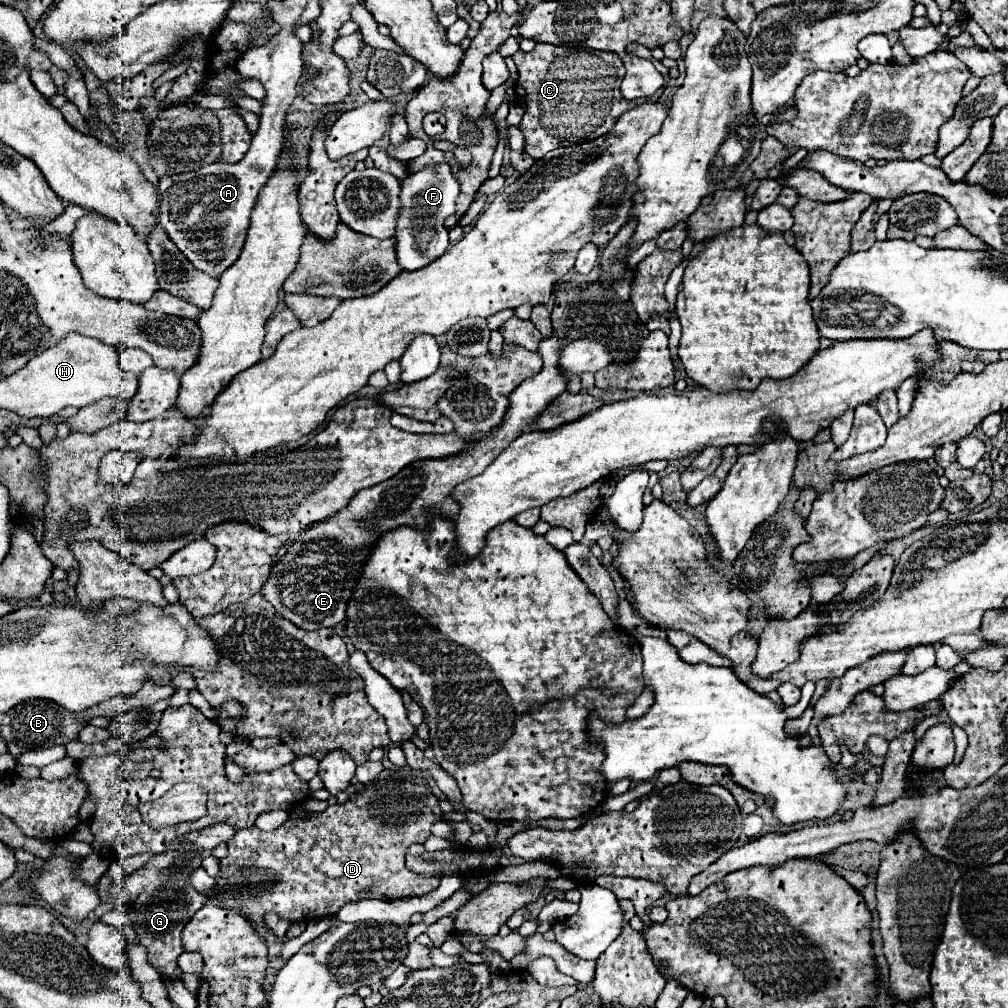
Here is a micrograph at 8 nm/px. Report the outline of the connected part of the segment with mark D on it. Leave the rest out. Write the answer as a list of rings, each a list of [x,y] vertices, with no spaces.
[[[405,767],[405,769],[385,769],[373,783],[367,785],[367,789],[363,793],[355,793],[345,805],[331,805],[327,811],[323,813],[313,813],[309,819],[287,819],[279,829],[271,831],[271,833],[265,833],[257,827],[251,827],[251,829],[241,829],[235,833],[235,837],[231,837],[231,841],[227,841],[227,847],[229,847],[229,853],[225,859],[221,859],[221,873],[217,877],[217,885],[219,885],[219,897],[211,897],[211,901],[219,907],[227,907],[227,909],[237,909],[243,917],[247,917],[253,925],[263,925],[263,915],[267,911],[277,911],[283,919],[291,921],[291,923],[297,923],[297,921],[309,921],[309,919],[317,919],[317,917],[333,917],[341,905],[349,903],[349,901],[359,901],[359,899],[403,899],[403,897],[421,897],[421,895],[427,895],[431,893],[433,889],[439,887],[439,879],[435,877],[427,877],[427,875],[417,875],[417,873],[411,873],[407,867],[405,867],[405,851],[411,843],[425,843],[427,837],[429,837],[429,829],[435,821],[439,821],[443,817],[441,809],[439,809],[439,801],[437,797],[431,793],[429,785],[427,785],[427,779],[421,777],[423,773],[419,771],[413,771],[411,767]]]

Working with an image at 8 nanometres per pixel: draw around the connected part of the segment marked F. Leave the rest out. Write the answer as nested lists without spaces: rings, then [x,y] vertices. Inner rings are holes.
[[[429,165],[427,169],[419,171],[419,173],[411,173],[407,179],[401,181],[403,209],[401,209],[401,215],[397,219],[397,235],[395,235],[395,239],[397,239],[397,259],[399,259],[399,265],[405,271],[417,271],[417,269],[433,263],[435,259],[439,259],[447,251],[449,239],[447,239],[447,229],[443,227],[443,221],[445,221],[445,217],[455,213],[457,195],[459,195],[459,183],[453,177],[449,165]]]

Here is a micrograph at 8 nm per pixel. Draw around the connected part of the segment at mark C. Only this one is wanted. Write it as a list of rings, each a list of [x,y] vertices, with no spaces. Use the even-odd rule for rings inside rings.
[[[537,43],[531,53],[515,53],[513,61],[519,69],[519,79],[515,83],[517,101],[523,105],[525,115],[519,123],[519,129],[525,137],[525,151],[541,159],[545,153],[567,147],[573,141],[583,143],[591,141],[601,135],[601,109],[603,103],[613,103],[615,97],[621,97],[619,85],[623,81],[623,61],[617,53],[609,51],[591,51],[591,49],[573,49],[573,47],[559,47],[549,43]]]

